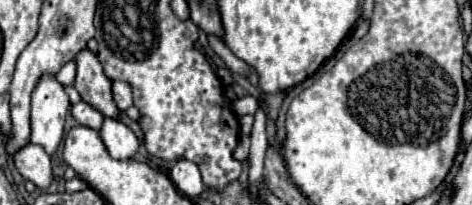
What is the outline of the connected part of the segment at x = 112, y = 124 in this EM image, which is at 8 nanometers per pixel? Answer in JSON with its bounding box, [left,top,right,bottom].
[99,119,139,159]

